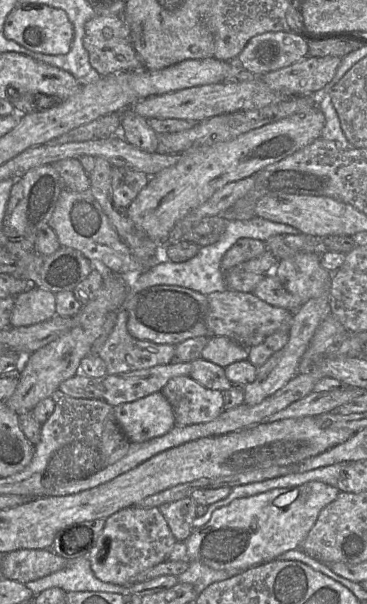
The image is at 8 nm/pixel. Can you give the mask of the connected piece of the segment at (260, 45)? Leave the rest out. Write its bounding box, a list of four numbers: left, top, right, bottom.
[238,31,308,76]

